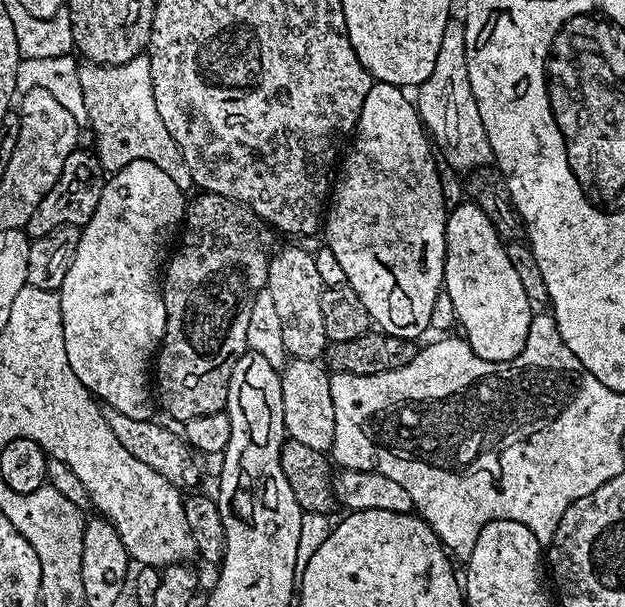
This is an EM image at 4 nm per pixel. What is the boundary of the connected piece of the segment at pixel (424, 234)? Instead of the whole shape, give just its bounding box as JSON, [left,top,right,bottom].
[324,81,448,340]

